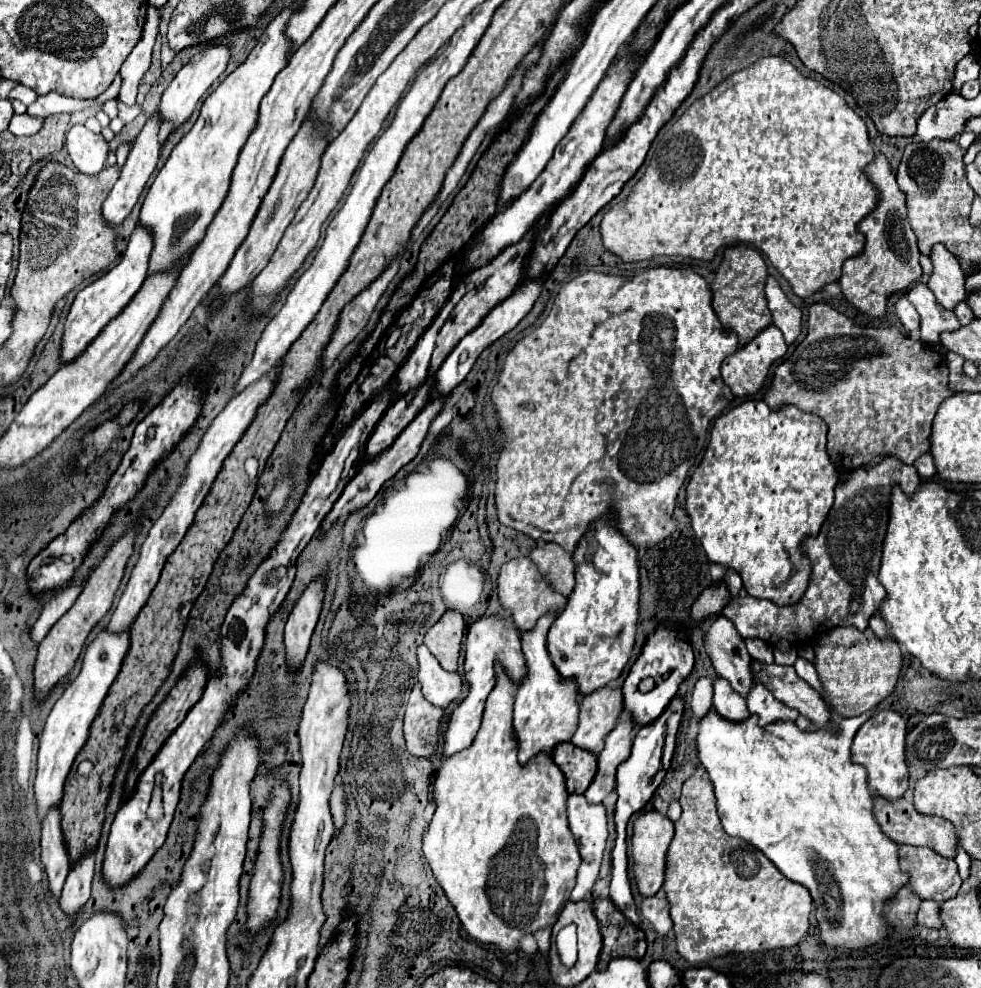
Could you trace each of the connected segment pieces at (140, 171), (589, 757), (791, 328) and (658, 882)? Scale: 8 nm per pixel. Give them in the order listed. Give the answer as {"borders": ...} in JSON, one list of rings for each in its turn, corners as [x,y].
{"borders":[[[[153,113],[153,117],[145,123],[143,131],[137,135],[135,143],[131,145],[131,151],[129,151],[129,157],[127,157],[123,169],[121,169],[119,181],[113,185],[113,189],[109,191],[109,197],[107,197],[105,203],[103,203],[103,217],[105,217],[113,227],[121,225],[123,219],[131,213],[131,209],[133,209],[133,205],[137,203],[137,199],[139,199],[139,195],[141,195],[145,183],[149,181],[151,173],[153,173],[155,167],[157,167],[157,161],[159,161],[159,155],[161,155],[161,147],[163,147],[163,143],[159,141],[159,127],[161,127],[159,113]]],[[[559,743],[553,749],[553,761],[565,773],[569,793],[583,793],[597,771],[595,755],[571,743]]],[[[767,277],[765,295],[769,303],[769,311],[773,315],[773,323],[781,329],[785,343],[793,343],[801,333],[801,309],[795,307],[787,295],[781,291],[775,277]]],[[[647,811],[635,819],[633,825],[633,837],[631,837],[631,847],[633,847],[633,871],[637,879],[639,893],[643,897],[655,895],[665,879],[665,867],[667,867],[667,847],[673,839],[673,821],[657,811]]]]}

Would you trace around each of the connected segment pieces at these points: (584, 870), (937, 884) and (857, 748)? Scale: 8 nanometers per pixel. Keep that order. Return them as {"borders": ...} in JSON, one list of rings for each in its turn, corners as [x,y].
{"borders":[[[[569,795],[569,799],[567,799],[567,817],[569,817],[569,829],[571,829],[571,833],[577,841],[579,853],[583,857],[583,863],[579,867],[579,873],[577,873],[577,883],[571,891],[571,901],[581,901],[589,893],[589,889],[593,887],[593,883],[597,879],[597,873],[599,873],[599,865],[601,865],[603,849],[605,849],[605,839],[607,839],[605,807],[585,803],[583,795]]],[[[899,845],[899,865],[901,871],[909,875],[907,887],[921,899],[941,903],[955,897],[961,887],[957,863],[929,847]]],[[[883,709],[861,725],[851,745],[853,761],[867,769],[869,789],[883,795],[885,799],[899,799],[907,791],[905,735],[907,735],[907,721],[899,713],[891,709]]]]}

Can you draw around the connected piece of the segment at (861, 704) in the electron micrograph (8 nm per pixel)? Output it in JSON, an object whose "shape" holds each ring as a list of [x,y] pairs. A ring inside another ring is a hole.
{"shape":[[[835,627],[817,639],[813,665],[817,669],[825,699],[831,703],[833,711],[841,717],[857,717],[857,715],[873,709],[877,703],[881,703],[895,689],[895,681],[901,671],[901,661],[903,661],[901,649],[899,649],[897,641],[893,641],[891,637],[879,639],[873,635],[871,629],[859,631],[857,627]]]}

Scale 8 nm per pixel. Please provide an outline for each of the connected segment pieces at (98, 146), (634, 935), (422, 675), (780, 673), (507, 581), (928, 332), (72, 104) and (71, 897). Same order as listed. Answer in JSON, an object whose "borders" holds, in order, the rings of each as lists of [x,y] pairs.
{"borders":[[[[73,125],[65,135],[65,147],[71,161],[81,173],[97,175],[105,167],[109,145],[101,135],[91,133],[85,125]]],[[[607,897],[593,901],[593,913],[599,921],[603,935],[603,951],[597,965],[599,971],[605,971],[609,961],[613,959],[641,959],[645,955],[645,933],[637,925],[633,925],[625,915],[621,915],[621,911],[617,911]]],[[[425,645],[417,647],[419,659],[419,683],[423,685],[423,695],[429,703],[437,707],[447,707],[461,693],[461,677],[459,673],[451,673],[441,669],[439,661],[429,653]]],[[[751,663],[753,673],[759,673],[759,679],[767,683],[769,689],[773,689],[773,695],[795,707],[801,715],[811,719],[815,727],[829,727],[831,725],[831,709],[825,705],[821,695],[807,683],[803,681],[791,665],[765,665],[765,663]]],[[[517,557],[517,559],[511,559],[505,565],[501,565],[497,583],[499,583],[499,601],[501,601],[501,605],[505,609],[511,611],[511,617],[513,617],[515,625],[519,627],[519,631],[533,629],[533,625],[537,623],[537,619],[545,611],[549,611],[549,609],[561,613],[563,607],[565,607],[565,603],[567,603],[567,599],[561,593],[555,593],[541,579],[541,575],[537,575],[537,567],[535,567],[535,563],[529,557]]],[[[915,283],[905,291],[905,295],[921,315],[919,331],[925,343],[939,343],[939,333],[955,331],[959,327],[955,313],[943,309],[925,283]]],[[[117,75],[115,81],[111,83],[111,87],[95,99],[73,99],[73,97],[63,97],[57,91],[51,91],[47,95],[37,97],[37,101],[27,107],[27,113],[35,115],[35,117],[47,117],[53,113],[63,113],[63,111],[87,111],[97,105],[103,105],[107,99],[113,99],[119,91],[119,83],[121,83],[121,77]]],[[[87,855],[87,857],[79,859],[79,861],[71,867],[71,871],[69,871],[69,875],[67,875],[63,893],[61,893],[61,897],[59,897],[61,911],[63,911],[67,917],[77,915],[77,913],[83,909],[83,905],[87,903],[89,895],[91,895],[93,863],[95,863],[95,857],[93,857],[93,855]]]]}

